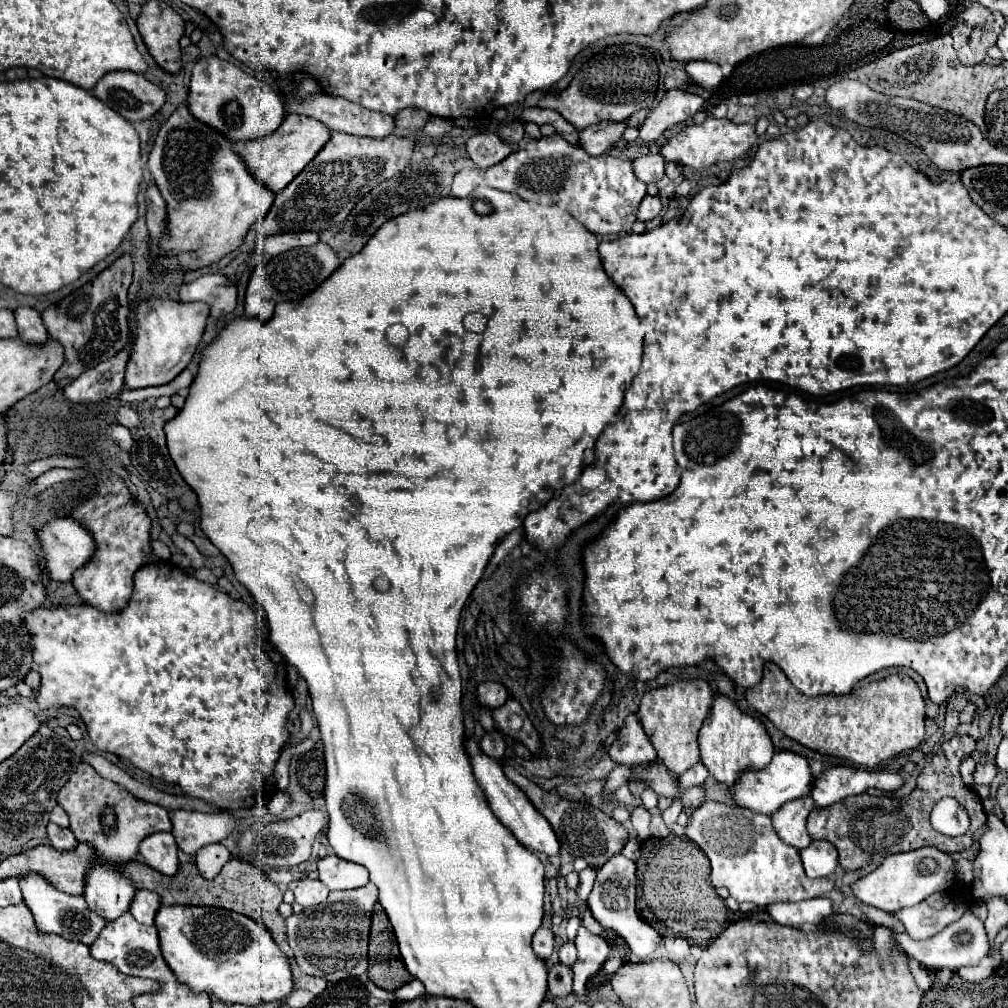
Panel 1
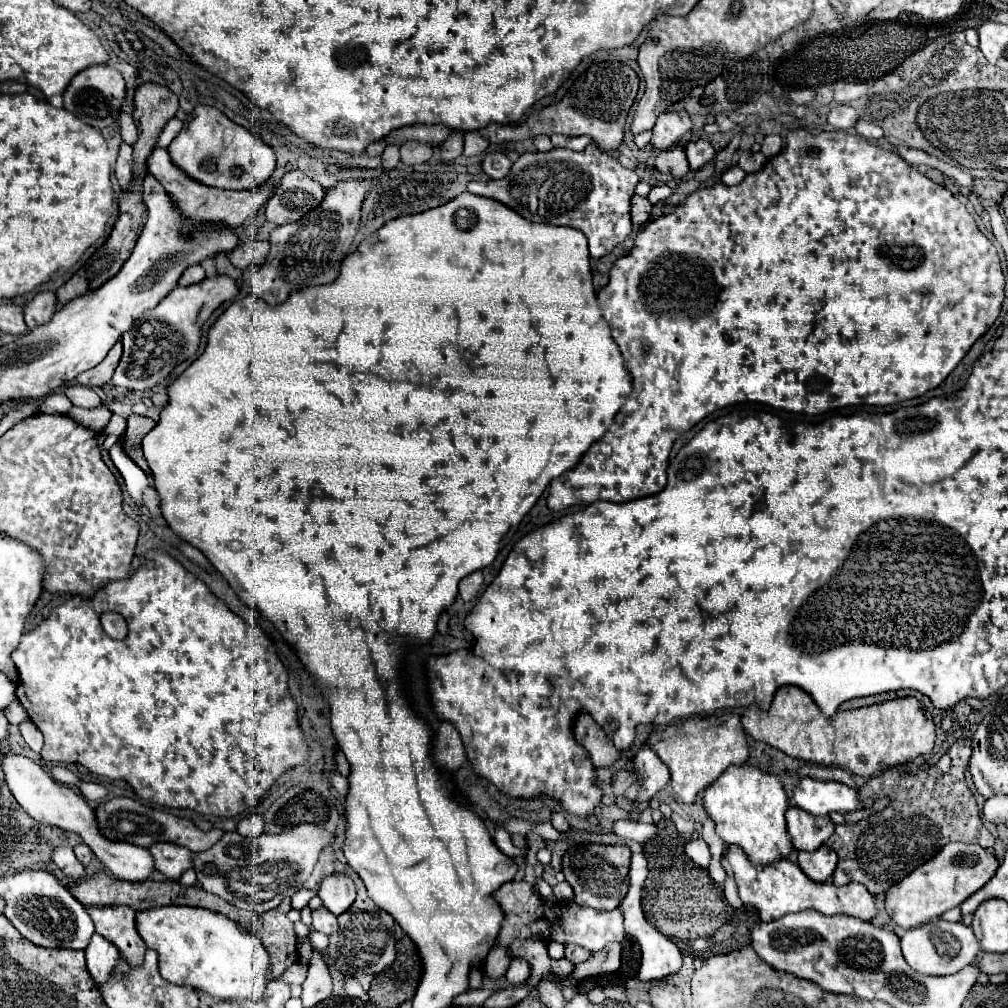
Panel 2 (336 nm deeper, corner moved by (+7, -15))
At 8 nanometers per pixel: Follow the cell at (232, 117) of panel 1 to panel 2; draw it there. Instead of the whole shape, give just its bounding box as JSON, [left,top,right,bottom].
[168,104,276,190]

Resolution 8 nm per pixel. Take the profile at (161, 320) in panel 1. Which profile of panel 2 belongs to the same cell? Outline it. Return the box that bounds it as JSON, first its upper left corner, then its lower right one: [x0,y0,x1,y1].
[112,276,238,390]

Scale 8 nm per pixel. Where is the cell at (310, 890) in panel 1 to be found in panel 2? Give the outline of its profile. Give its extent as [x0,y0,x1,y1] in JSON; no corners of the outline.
[312,906,338,934]

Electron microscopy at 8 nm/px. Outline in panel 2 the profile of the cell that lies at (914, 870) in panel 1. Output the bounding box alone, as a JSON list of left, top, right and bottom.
[884,842,998,930]

